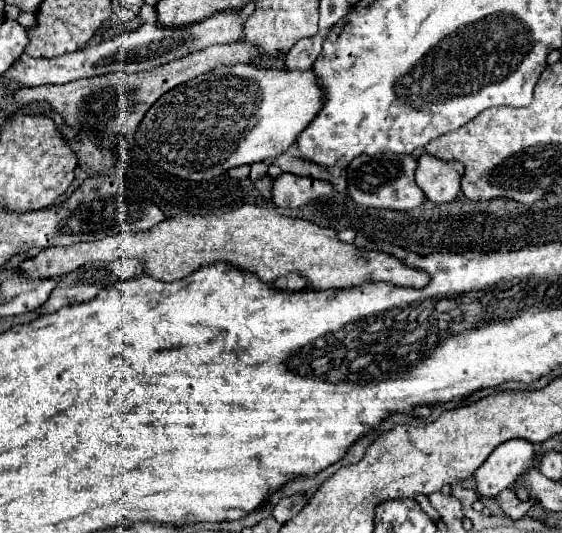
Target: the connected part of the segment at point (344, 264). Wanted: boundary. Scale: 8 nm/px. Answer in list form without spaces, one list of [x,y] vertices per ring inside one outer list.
[[[242,205],[236,207],[228,213],[222,215],[176,215],[168,217],[162,223],[154,225],[148,231],[138,231],[138,233],[118,233],[118,235],[108,235],[106,239],[92,241],[92,243],[74,243],[68,247],[48,247],[42,249],[36,257],[26,259],[20,263],[20,271],[28,273],[30,277],[58,277],[68,271],[78,269],[84,263],[92,261],[114,261],[114,259],[124,259],[124,257],[140,257],[144,259],[144,273],[160,279],[160,281],[176,281],[184,279],[190,273],[194,273],[200,267],[214,265],[214,263],[230,263],[232,267],[256,275],[264,283],[272,283],[278,277],[288,277],[288,273],[298,273],[304,279],[308,279],[310,287],[314,291],[326,291],[326,289],[342,289],[342,287],[358,287],[364,281],[390,281],[398,287],[426,287],[430,283],[428,273],[414,269],[406,263],[402,263],[398,257],[388,255],[384,251],[368,251],[354,247],[352,243],[340,241],[338,233],[334,229],[320,229],[318,225],[304,221],[304,219],[292,219],[276,213],[270,207],[256,207],[256,205]]]

